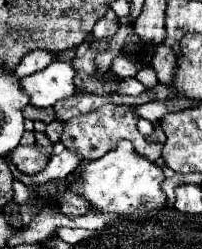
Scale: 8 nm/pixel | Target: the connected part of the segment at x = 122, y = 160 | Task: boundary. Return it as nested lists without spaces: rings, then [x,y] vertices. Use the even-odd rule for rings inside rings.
[[[123,139],[121,143],[117,143],[115,149],[111,149],[101,159],[87,163],[75,175],[75,181],[71,185],[73,191],[83,195],[99,213],[131,215],[139,211],[151,211],[165,203],[165,193],[161,189],[161,183],[165,179],[163,169],[157,167],[157,163],[145,159],[143,155],[137,155],[131,145],[133,143]]]

